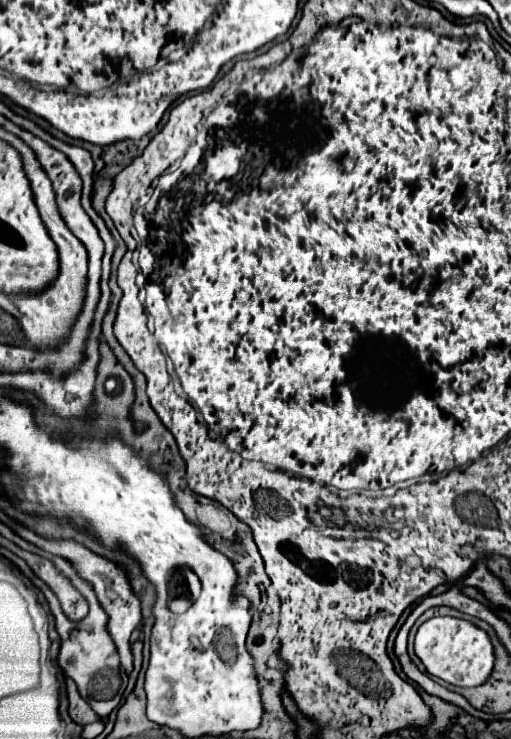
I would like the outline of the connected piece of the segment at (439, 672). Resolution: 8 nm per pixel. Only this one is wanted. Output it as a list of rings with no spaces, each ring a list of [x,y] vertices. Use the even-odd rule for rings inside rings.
[[[433,617],[425,621],[415,635],[415,655],[425,665],[425,671],[455,687],[477,687],[485,683],[493,669],[493,647],[485,631],[457,617]]]

